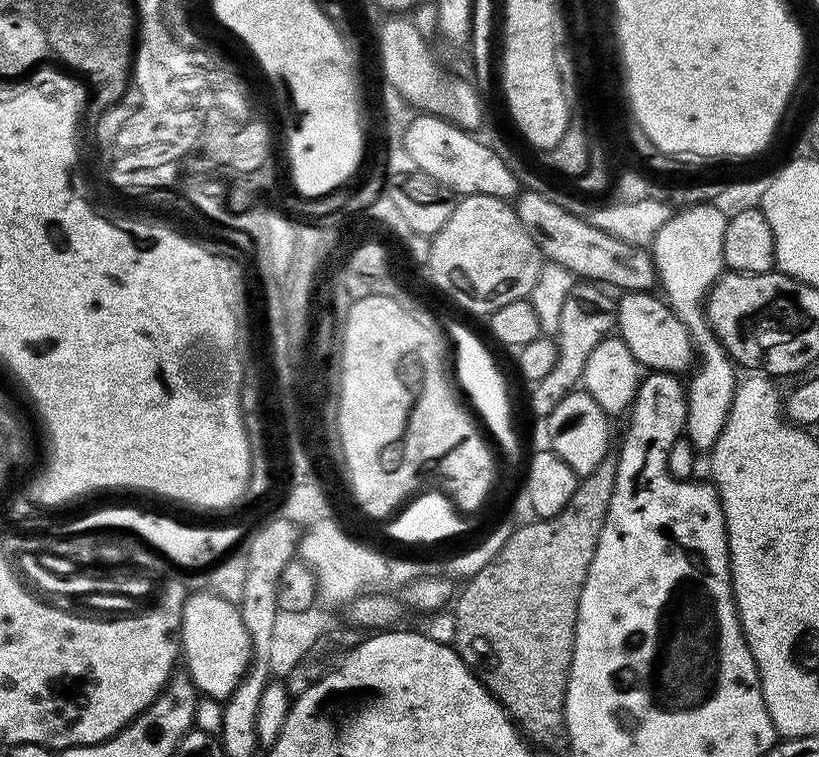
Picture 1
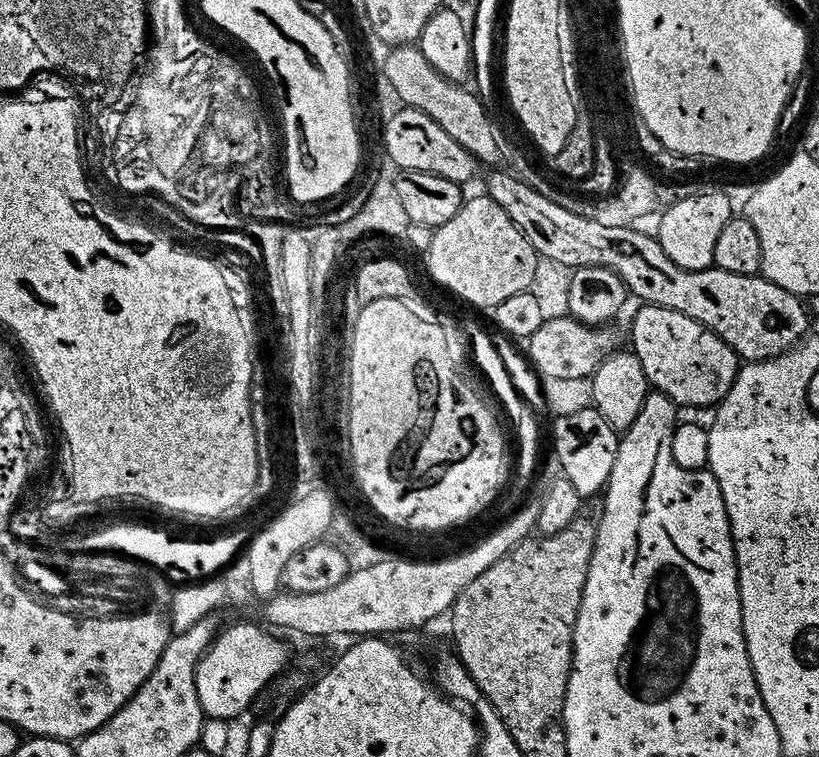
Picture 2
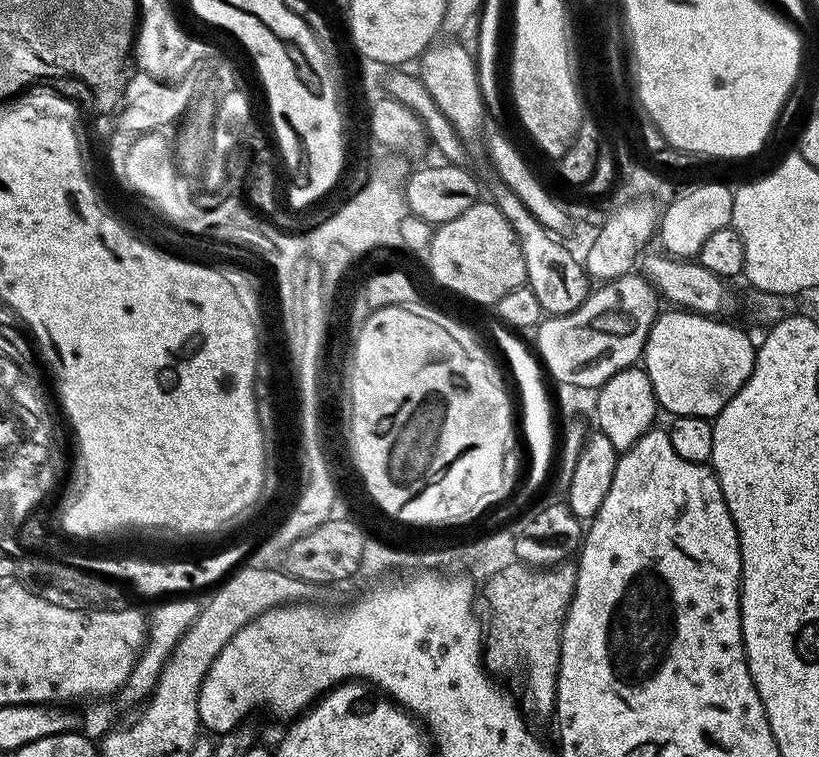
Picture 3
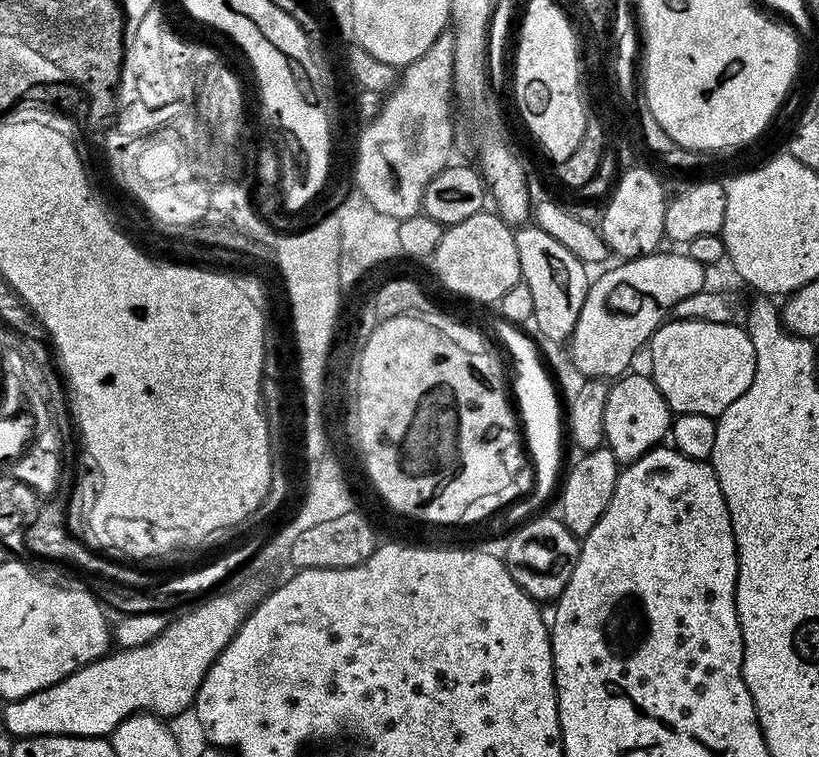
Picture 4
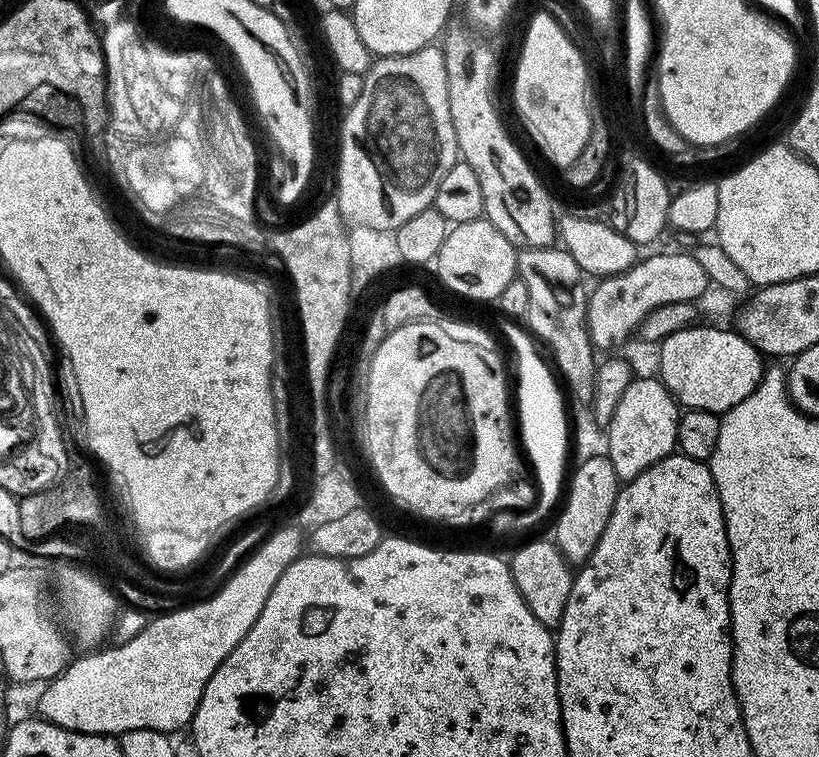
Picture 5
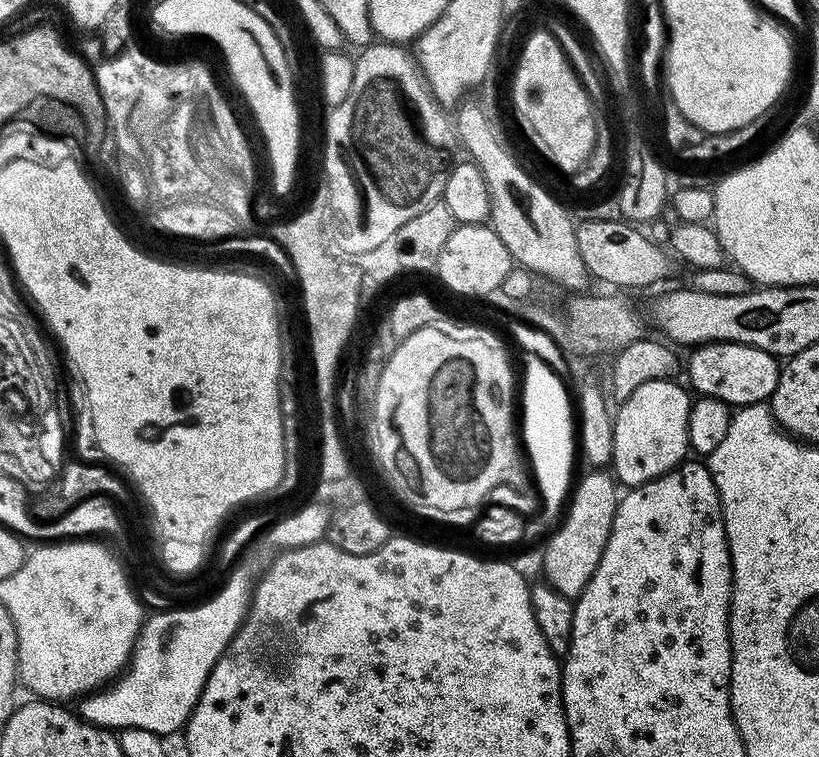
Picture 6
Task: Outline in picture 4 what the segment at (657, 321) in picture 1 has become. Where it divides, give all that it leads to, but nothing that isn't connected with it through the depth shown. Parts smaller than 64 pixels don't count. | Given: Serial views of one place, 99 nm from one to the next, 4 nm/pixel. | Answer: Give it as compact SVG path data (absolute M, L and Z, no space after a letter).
M669 319L652 333L650 349L652 348L652 381L658 386L662 398L666 398L668 407L673 413L706 414L719 418L721 414L746 390L750 390L750 382L754 382L756 373L756 355L754 342L748 337L743 327L734 324L719 325L718 322L706 320Z

